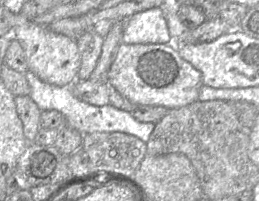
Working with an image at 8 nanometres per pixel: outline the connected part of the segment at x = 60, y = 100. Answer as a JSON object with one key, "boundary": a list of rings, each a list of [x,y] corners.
{"boundary":[[[29,70],[25,73],[30,86],[29,97],[37,104],[41,112],[56,110],[66,118],[67,125],[78,130],[82,135],[94,132],[122,132],[136,136],[147,143],[155,124],[137,121],[131,113],[117,109],[111,105],[94,106],[85,103],[73,94],[74,83],[65,86],[54,86],[41,81]]]}

